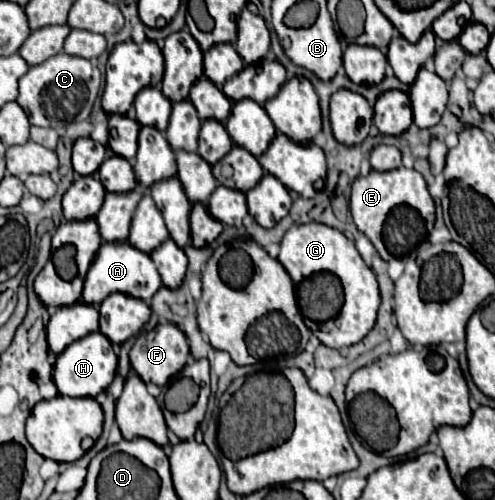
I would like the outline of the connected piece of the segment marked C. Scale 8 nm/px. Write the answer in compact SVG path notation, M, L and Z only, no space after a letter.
M63 52L51 56L43 64L29 68L29 72L19 82L17 104L25 110L33 126L63 130L71 122L83 122L85 118L89 118L99 92L99 84L101 72L91 60L69 56Z

